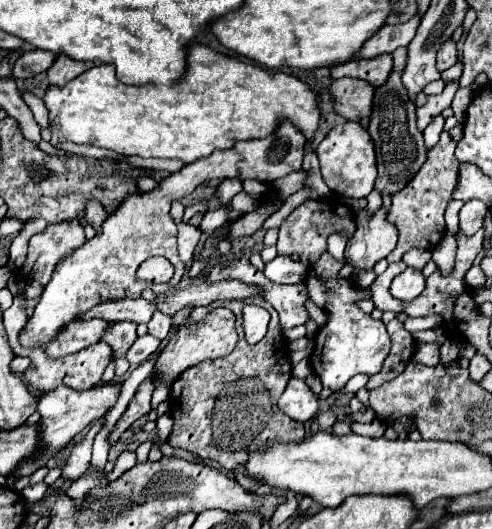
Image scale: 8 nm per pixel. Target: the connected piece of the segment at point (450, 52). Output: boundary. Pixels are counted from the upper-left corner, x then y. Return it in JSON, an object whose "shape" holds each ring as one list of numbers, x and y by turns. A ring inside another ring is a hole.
{"shape":[[447,39,441,49,437,51,437,69,439,71,445,71,449,67,453,67,455,63,459,61,459,55,457,55,457,45,453,39]]}

